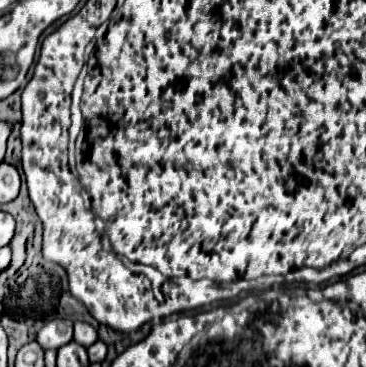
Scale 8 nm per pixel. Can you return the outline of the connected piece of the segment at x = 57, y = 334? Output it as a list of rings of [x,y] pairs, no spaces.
[[[49,320],[49,324],[45,324],[37,334],[37,342],[43,350],[49,350],[49,348],[57,350],[67,342],[71,342],[71,338],[73,338],[71,320]]]

